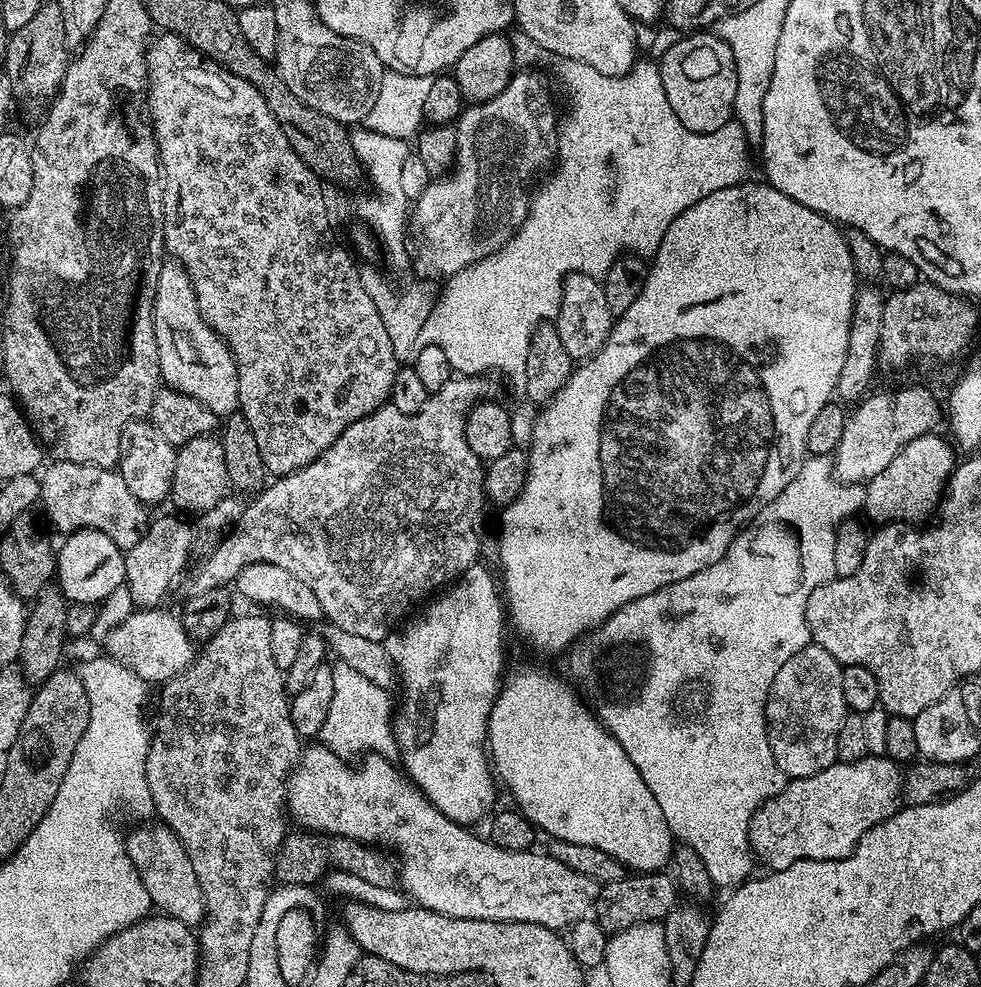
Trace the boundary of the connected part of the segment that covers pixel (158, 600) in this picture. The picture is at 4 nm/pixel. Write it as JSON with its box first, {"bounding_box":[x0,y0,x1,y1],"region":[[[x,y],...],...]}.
{"bounding_box":[124,515,194,609],"region":[[[183,515],[160,516],[145,527],[138,546],[124,554],[126,574],[124,583],[130,590],[133,605],[137,609],[159,608],[165,602],[168,587],[176,580],[176,575],[188,564],[188,555],[194,552],[194,528]]]}

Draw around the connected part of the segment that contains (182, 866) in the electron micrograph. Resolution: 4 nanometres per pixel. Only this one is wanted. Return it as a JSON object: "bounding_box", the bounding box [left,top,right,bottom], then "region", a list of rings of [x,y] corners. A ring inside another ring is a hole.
{"bounding_box":[127,822,205,928],"region":[[[158,822],[153,824],[154,826],[144,826],[127,835],[127,856],[138,870],[143,888],[151,898],[153,907],[167,916],[178,918],[191,928],[195,927],[205,917],[204,899],[190,858],[187,857],[185,847],[173,831]]]}

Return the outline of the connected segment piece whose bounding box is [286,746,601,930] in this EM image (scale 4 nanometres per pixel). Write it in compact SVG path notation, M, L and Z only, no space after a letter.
M305 747L288 773L286 812L297 820L301 829L313 834L327 834L357 840L381 850L388 849L398 861L398 884L413 896L415 903L450 918L474 918L486 922L534 922L538 926L565 929L585 919L593 911L601 885L595 880L570 870L547 851L511 852L493 844L471 827L447 820L428 801L415 784L404 779L380 754L368 754L352 769L351 763L335 756L329 748Z

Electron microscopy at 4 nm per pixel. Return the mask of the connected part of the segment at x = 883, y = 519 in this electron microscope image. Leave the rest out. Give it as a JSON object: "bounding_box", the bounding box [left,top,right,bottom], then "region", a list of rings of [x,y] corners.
{"bounding_box":[863,434,958,526],"region":[[[929,434],[914,438],[894,457],[894,462],[882,470],[873,480],[868,481],[864,494],[863,511],[868,512],[869,521],[877,520],[883,526],[889,522],[920,522],[923,516],[937,511],[945,495],[952,471],[958,463],[957,453],[947,439]]]}

